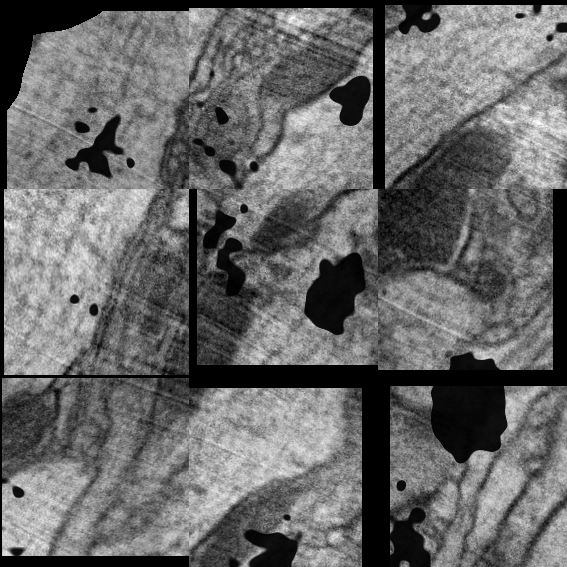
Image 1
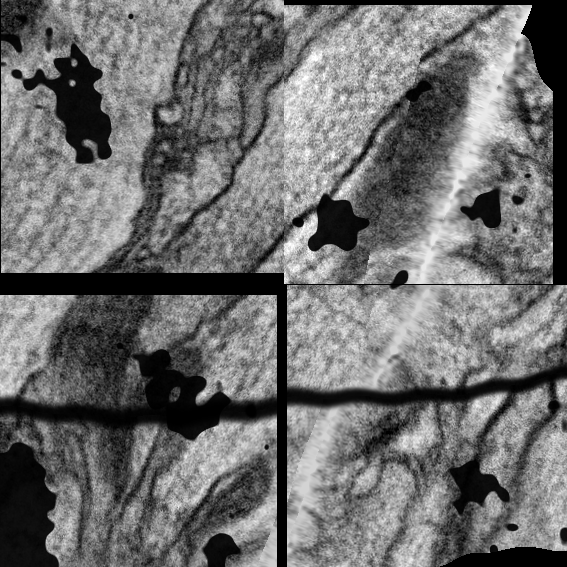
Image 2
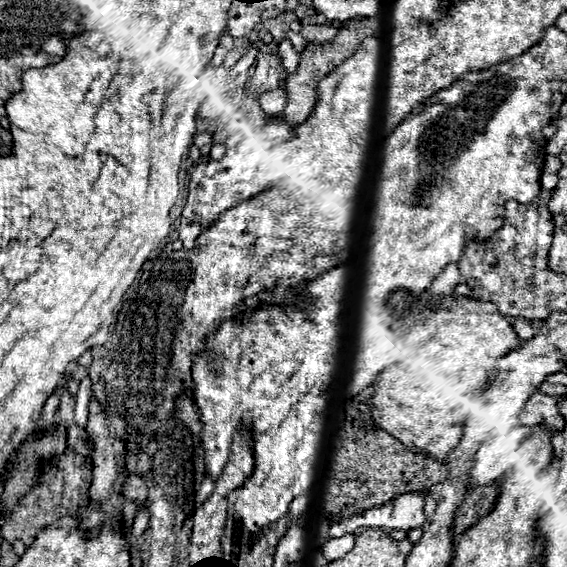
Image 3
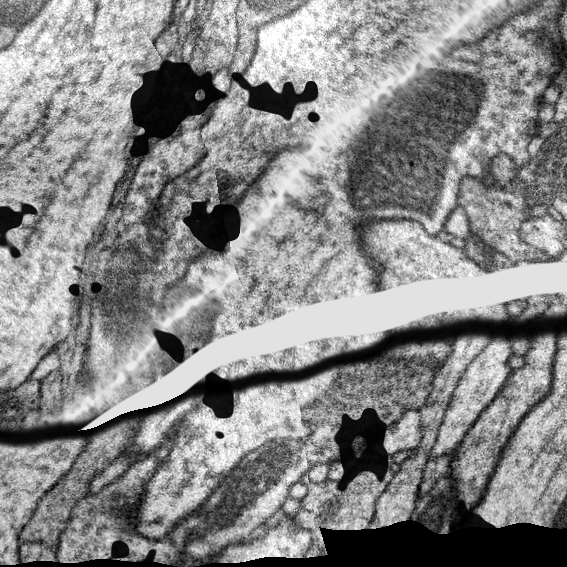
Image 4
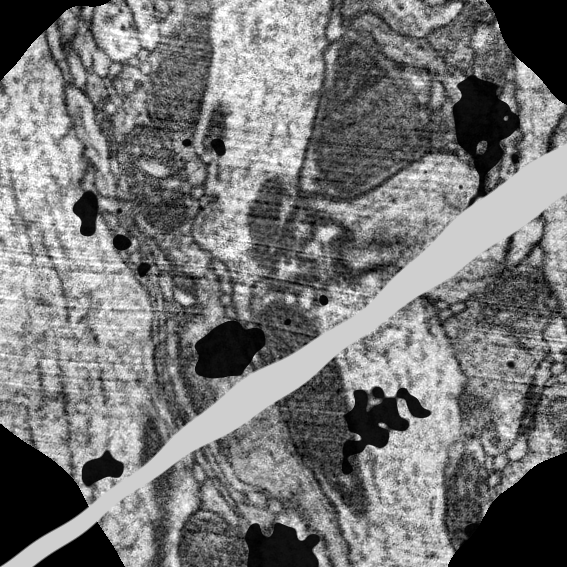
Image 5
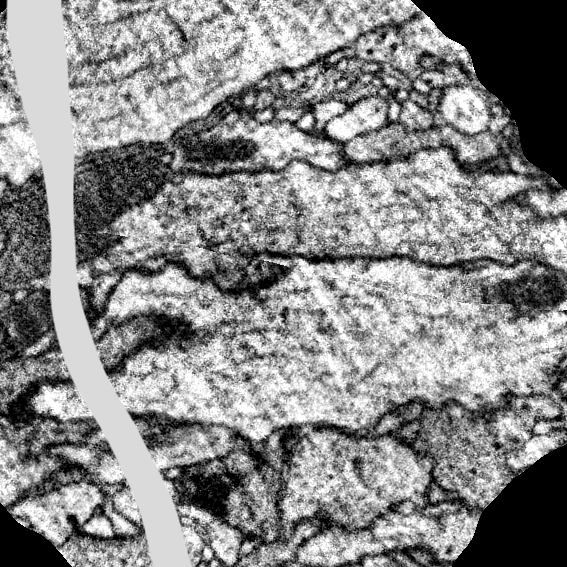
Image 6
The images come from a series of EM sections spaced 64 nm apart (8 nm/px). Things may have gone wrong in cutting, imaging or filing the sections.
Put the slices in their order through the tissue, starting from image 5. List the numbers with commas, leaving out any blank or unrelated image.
5, 1, 4, 2, 3, 6

